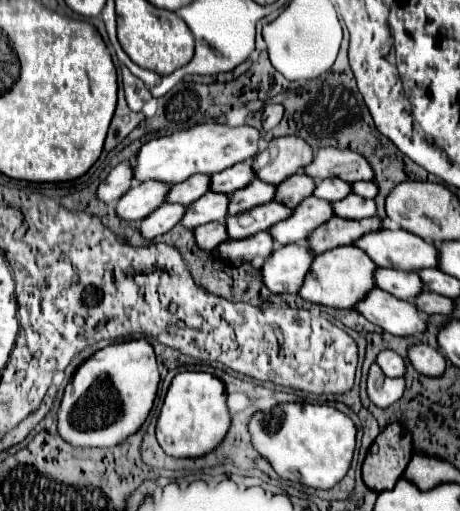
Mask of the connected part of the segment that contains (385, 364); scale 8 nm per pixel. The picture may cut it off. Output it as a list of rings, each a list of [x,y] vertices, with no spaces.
[[[383,350],[383,352],[379,352],[377,364],[379,364],[381,370],[385,372],[385,376],[391,376],[391,378],[405,376],[405,370],[407,370],[405,358],[401,358],[401,356],[399,356],[397,352],[393,352],[393,350]]]

